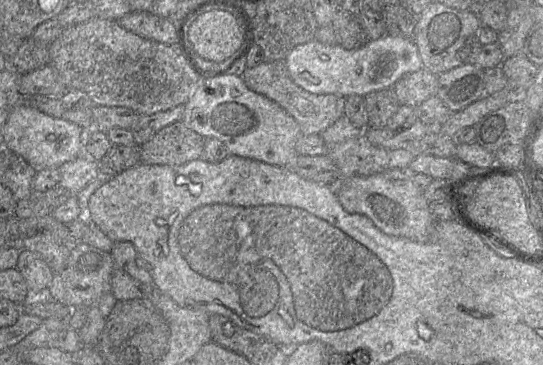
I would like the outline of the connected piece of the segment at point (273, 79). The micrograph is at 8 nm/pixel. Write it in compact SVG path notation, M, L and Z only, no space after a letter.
M284 60L246 68L241 77L251 90L271 99L289 113L299 124L302 135L320 134L344 115L345 97L304 90L292 80Z

